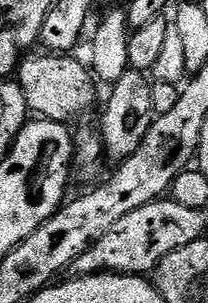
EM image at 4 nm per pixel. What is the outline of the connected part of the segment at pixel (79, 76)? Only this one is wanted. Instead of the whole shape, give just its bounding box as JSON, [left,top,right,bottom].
[18,54,97,122]

